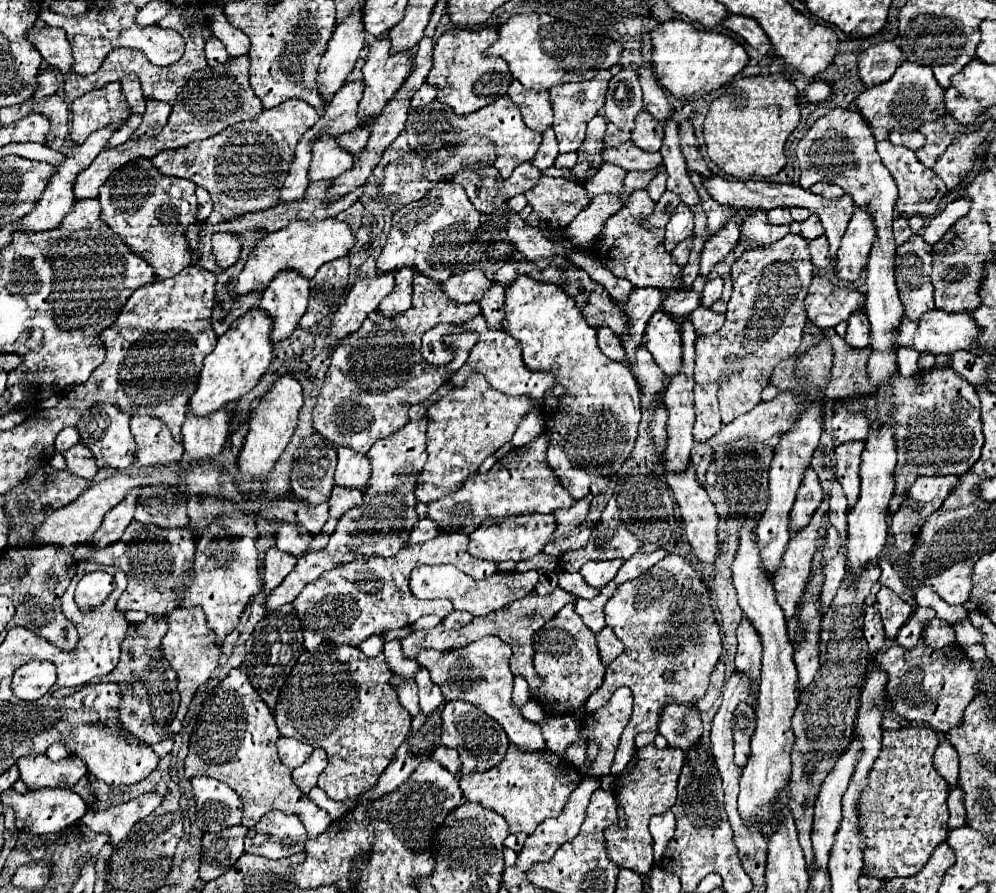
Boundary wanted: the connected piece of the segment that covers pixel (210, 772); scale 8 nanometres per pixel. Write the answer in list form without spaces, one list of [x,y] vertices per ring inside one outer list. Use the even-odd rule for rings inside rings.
[[[233,668],[227,674],[227,678],[223,678],[219,682],[219,686],[205,698],[205,702],[201,706],[201,712],[197,716],[195,728],[193,728],[191,738],[189,738],[189,754],[185,758],[185,776],[187,778],[211,776],[219,782],[225,782],[229,788],[233,788],[239,794],[241,802],[243,802],[243,826],[247,826],[247,828],[255,828],[255,824],[261,820],[263,814],[267,814],[271,810],[281,810],[285,814],[299,816],[303,826],[307,826],[309,838],[317,838],[319,834],[323,834],[323,830],[327,830],[327,826],[331,824],[331,818],[325,810],[317,808],[293,784],[291,770],[287,766],[283,766],[279,756],[277,756],[277,746],[275,746],[277,738],[279,738],[279,730],[277,730],[277,724],[273,720],[271,710],[259,698],[259,694],[253,690],[245,670],[243,668]]]

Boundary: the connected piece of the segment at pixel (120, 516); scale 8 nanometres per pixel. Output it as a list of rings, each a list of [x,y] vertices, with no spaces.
[[[139,486],[129,490],[127,496],[113,508],[105,514],[103,518],[103,524],[101,528],[97,530],[95,534],[95,542],[91,542],[93,550],[99,550],[99,548],[105,548],[113,542],[119,542],[125,528],[131,524],[133,520],[133,512],[135,512],[135,502],[137,502],[137,496],[139,496]]]

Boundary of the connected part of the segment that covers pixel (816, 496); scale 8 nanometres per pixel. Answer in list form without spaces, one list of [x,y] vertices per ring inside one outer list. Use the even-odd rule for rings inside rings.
[[[807,468],[801,480],[801,486],[797,490],[797,500],[791,510],[791,532],[793,534],[797,534],[803,526],[807,526],[807,522],[811,520],[811,514],[817,510],[821,500],[823,500],[823,490],[821,490],[819,478],[813,472],[813,468]]]

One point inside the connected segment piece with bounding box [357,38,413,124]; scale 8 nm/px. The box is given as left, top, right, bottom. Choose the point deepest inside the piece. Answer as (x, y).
(383, 73)

